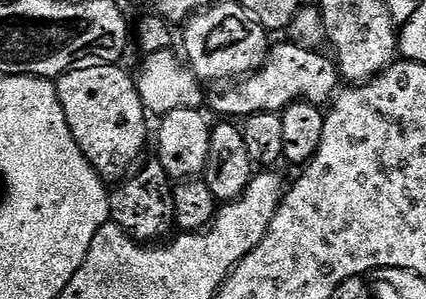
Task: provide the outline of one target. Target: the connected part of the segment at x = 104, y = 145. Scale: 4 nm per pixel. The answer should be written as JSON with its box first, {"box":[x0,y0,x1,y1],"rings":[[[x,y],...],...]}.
{"box":[56,63,146,183],"rings":[[[86,63],[69,69],[56,81],[60,107],[72,131],[72,139],[80,147],[90,166],[98,172],[98,176],[110,183],[125,178],[131,172],[135,164],[133,161],[141,155],[142,148],[146,145],[146,109],[142,106],[142,97],[138,94],[133,79],[122,68],[121,64]]]}

